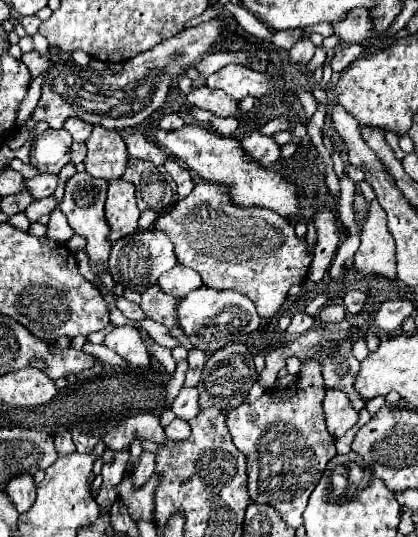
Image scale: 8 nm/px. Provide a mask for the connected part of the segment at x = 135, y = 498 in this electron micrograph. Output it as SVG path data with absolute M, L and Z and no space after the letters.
M153 475L149 479L147 485L143 485L141 489L133 489L133 479L131 477L125 477L121 481L121 485L117 485L117 495L121 501L125 501L131 517L137 521L137 519L147 519L151 521L151 515L153 515L153 495L155 495L155 487L157 487L159 479L157 475Z

